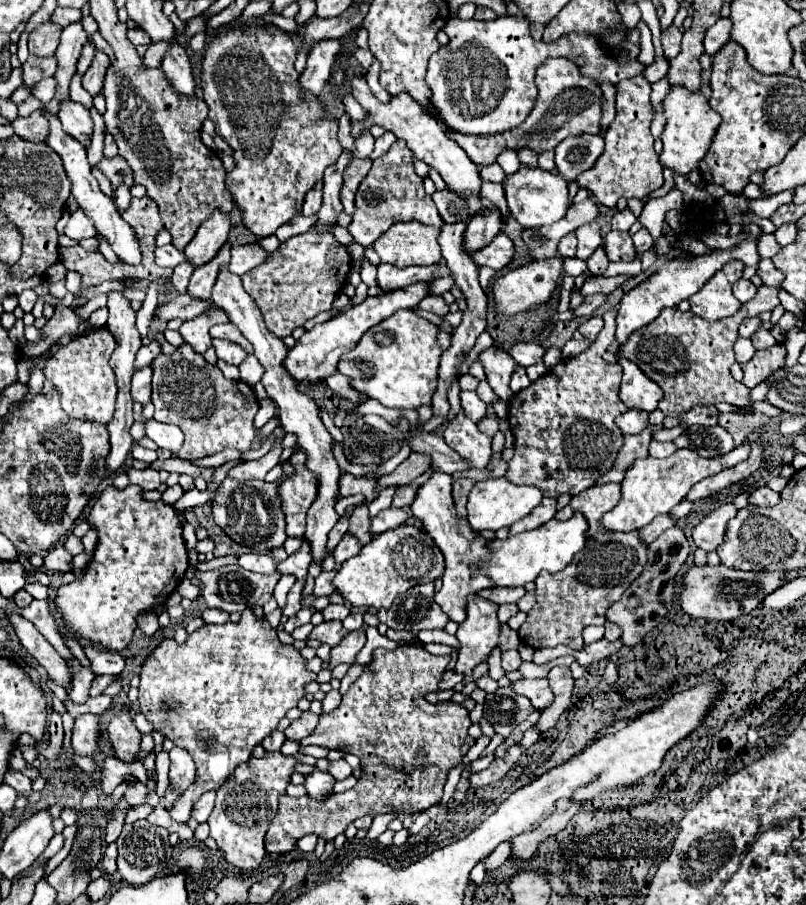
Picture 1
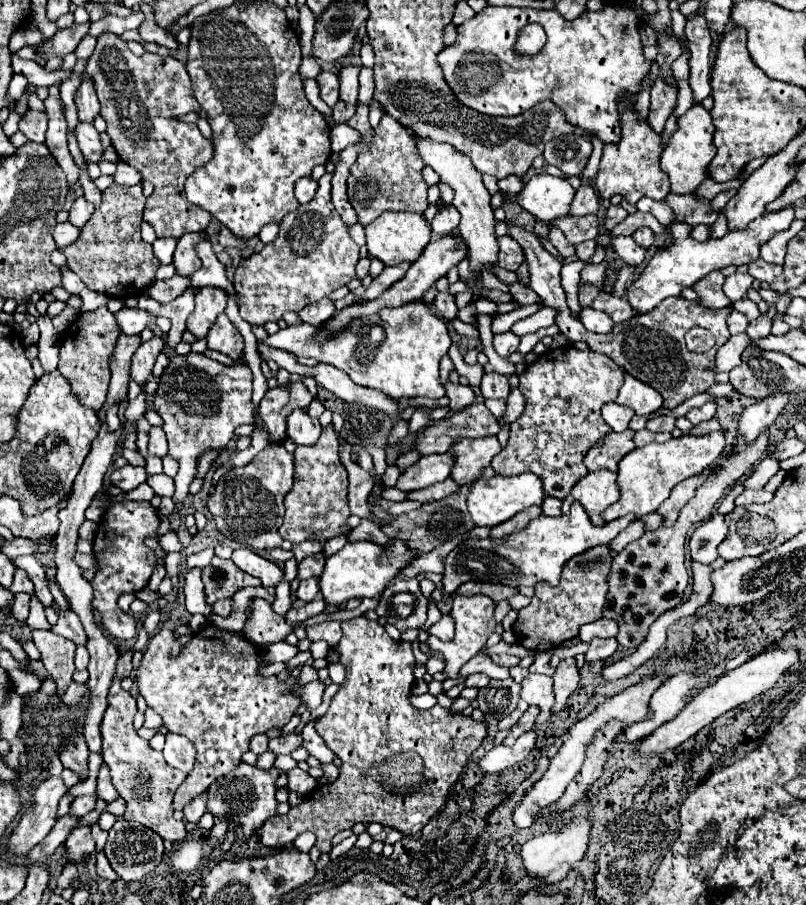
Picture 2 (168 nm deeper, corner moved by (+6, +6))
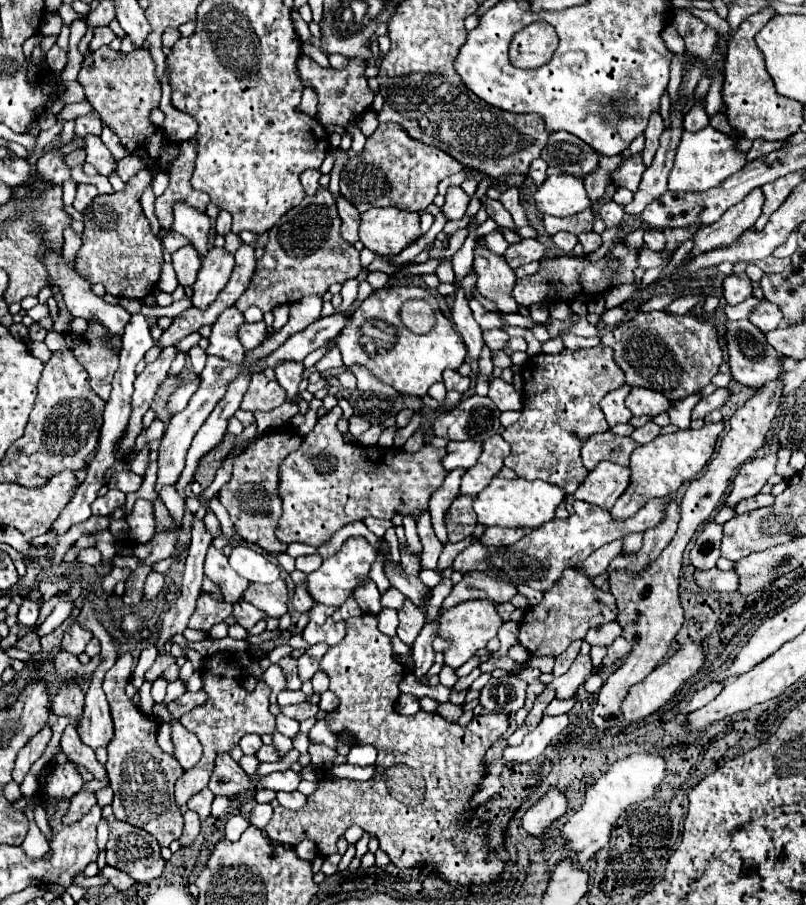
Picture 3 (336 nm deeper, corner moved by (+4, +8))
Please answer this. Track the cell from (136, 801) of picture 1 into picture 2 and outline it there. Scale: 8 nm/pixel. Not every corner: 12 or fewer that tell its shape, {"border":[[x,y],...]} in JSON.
{"border":[[106,764],[100,766],[96,792],[102,800],[118,798]]}

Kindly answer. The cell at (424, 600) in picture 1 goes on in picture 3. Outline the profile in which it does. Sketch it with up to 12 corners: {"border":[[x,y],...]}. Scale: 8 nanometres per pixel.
{"border":[[410,598],[398,610],[398,638],[412,646],[424,612]]}

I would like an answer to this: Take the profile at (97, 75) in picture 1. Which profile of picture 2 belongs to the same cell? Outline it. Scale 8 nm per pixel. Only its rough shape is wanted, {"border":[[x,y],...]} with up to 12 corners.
{"border":[[90,80],[80,84],[74,102],[80,122],[100,114]]}

